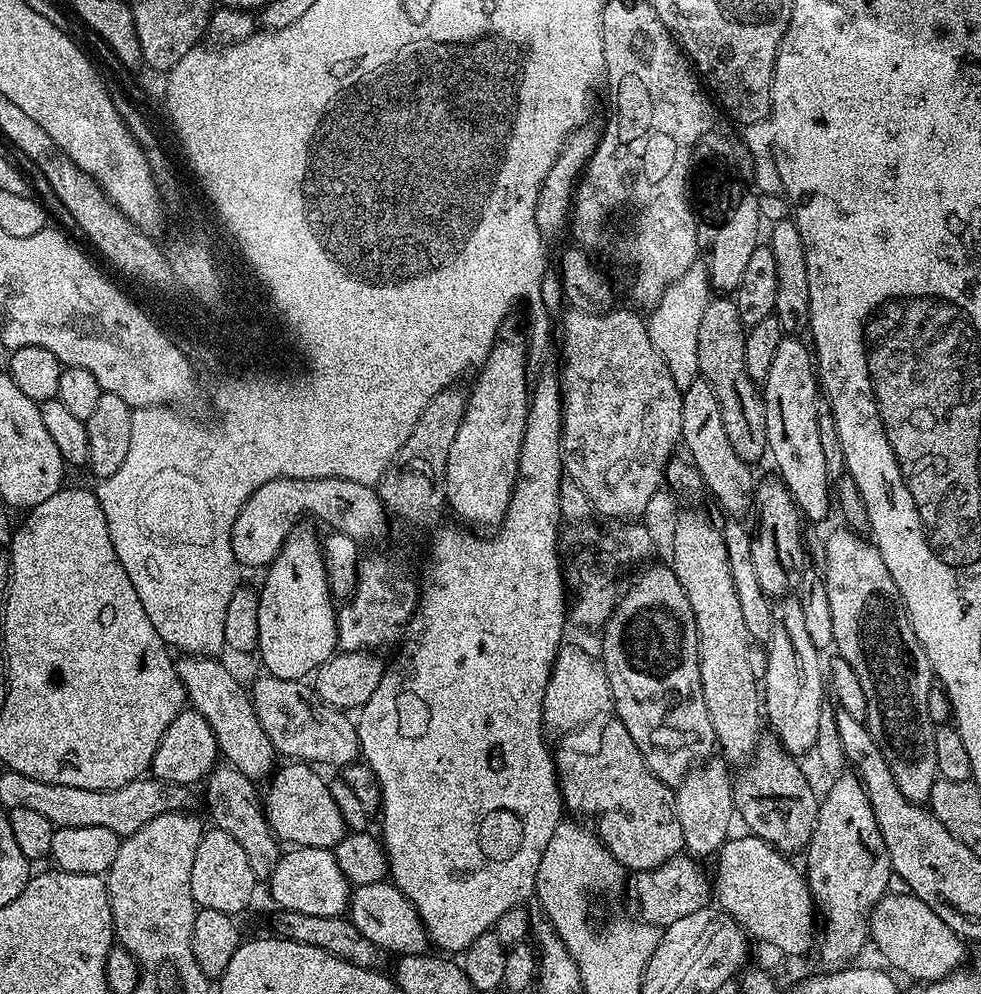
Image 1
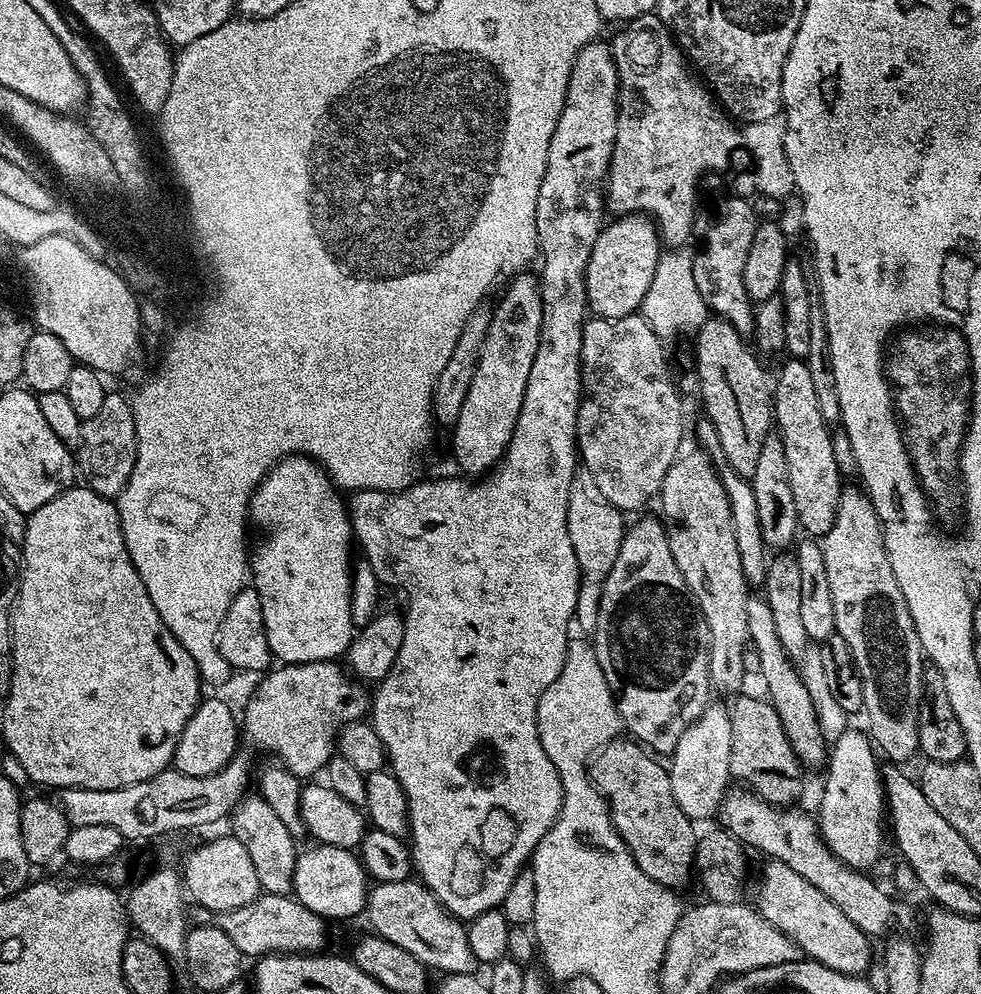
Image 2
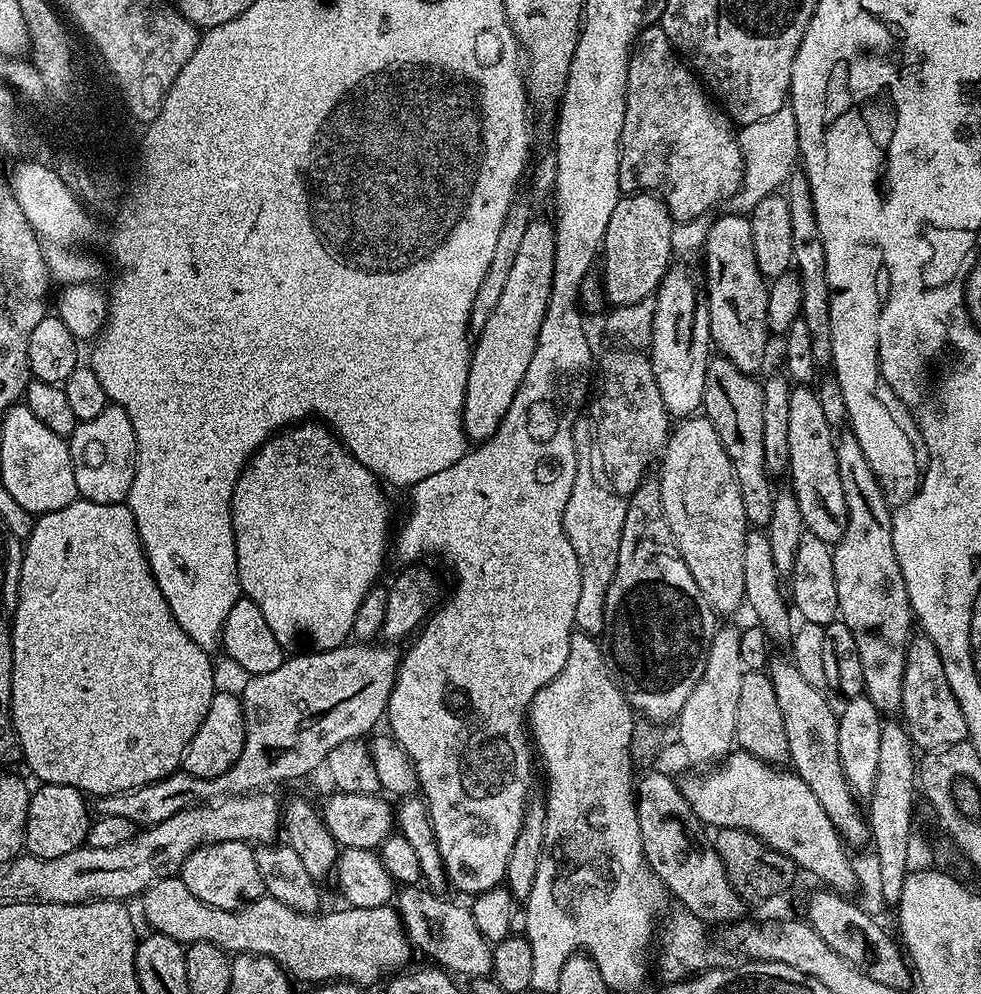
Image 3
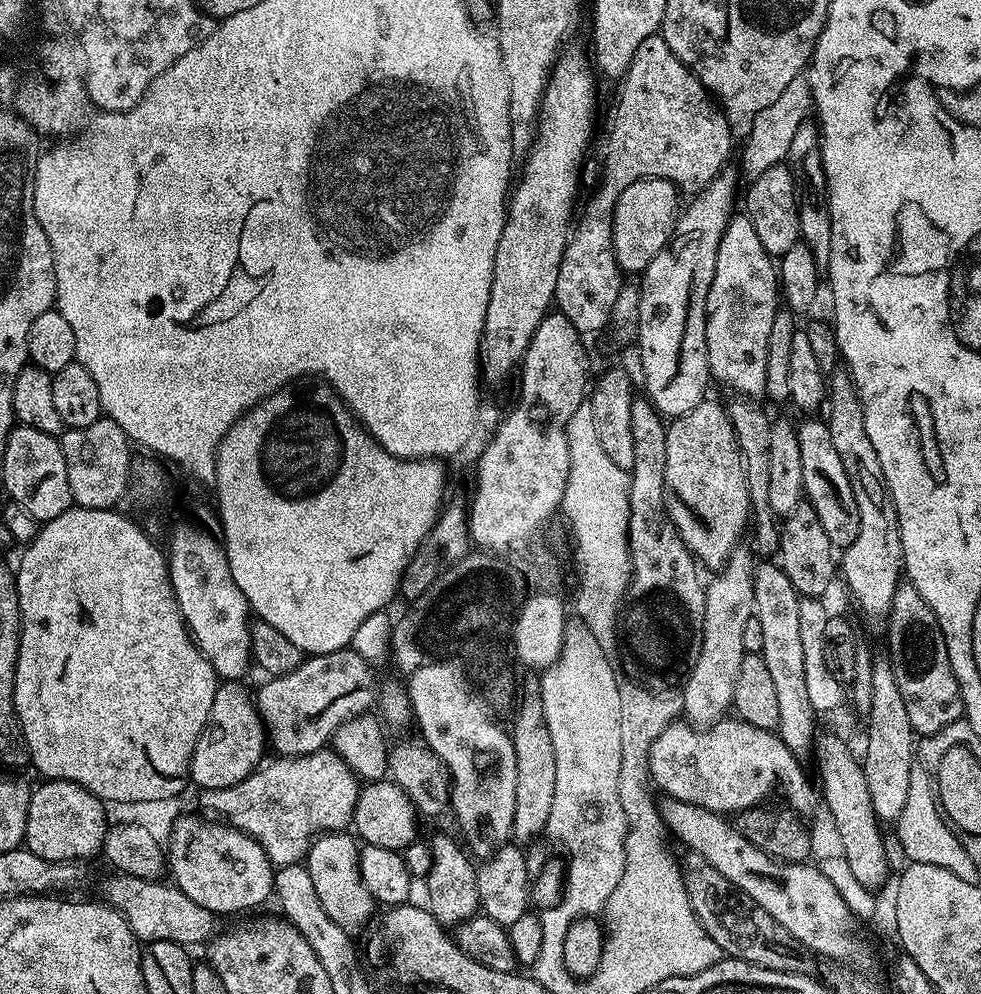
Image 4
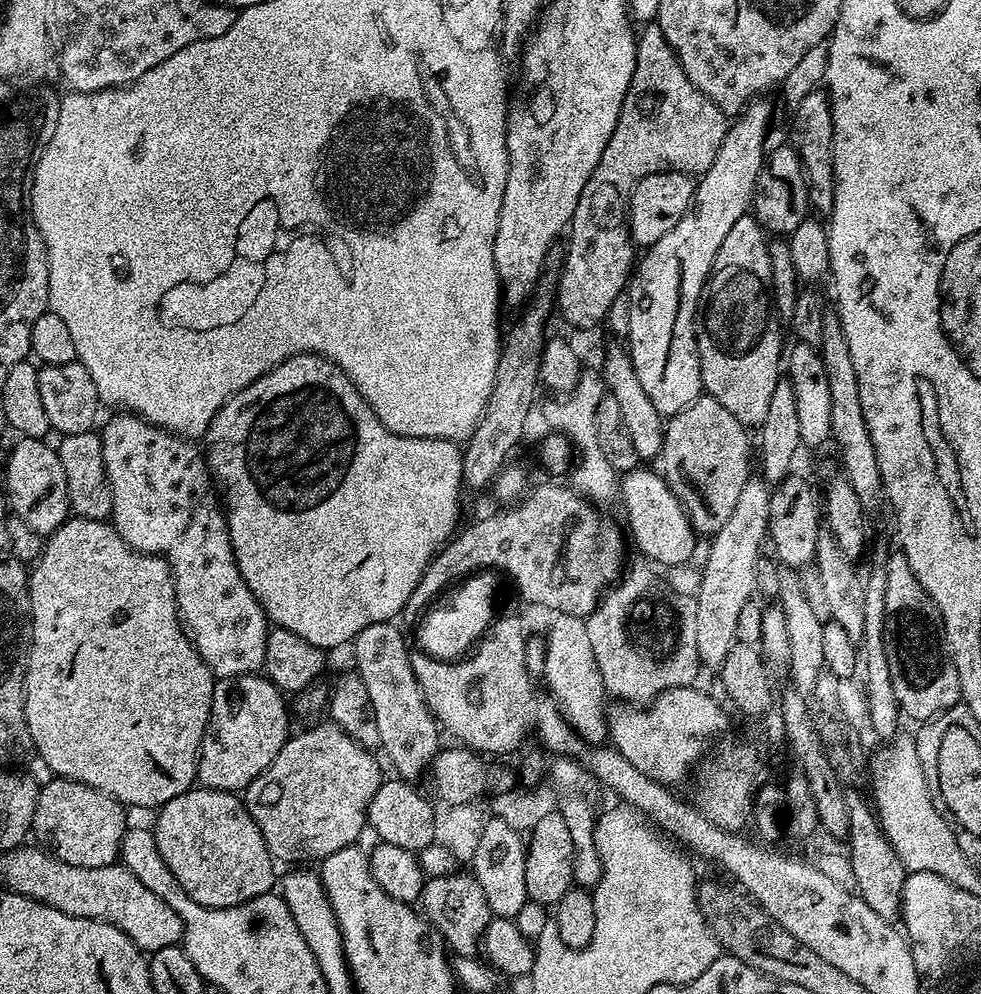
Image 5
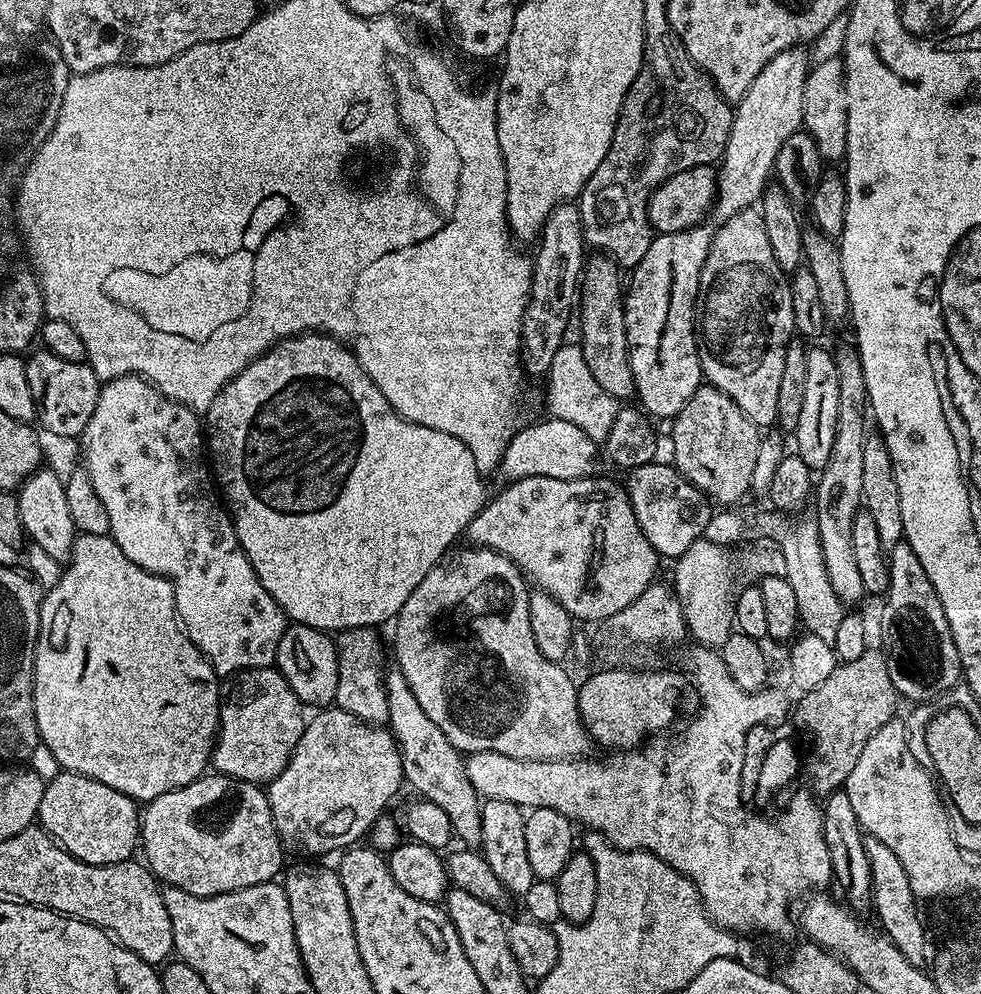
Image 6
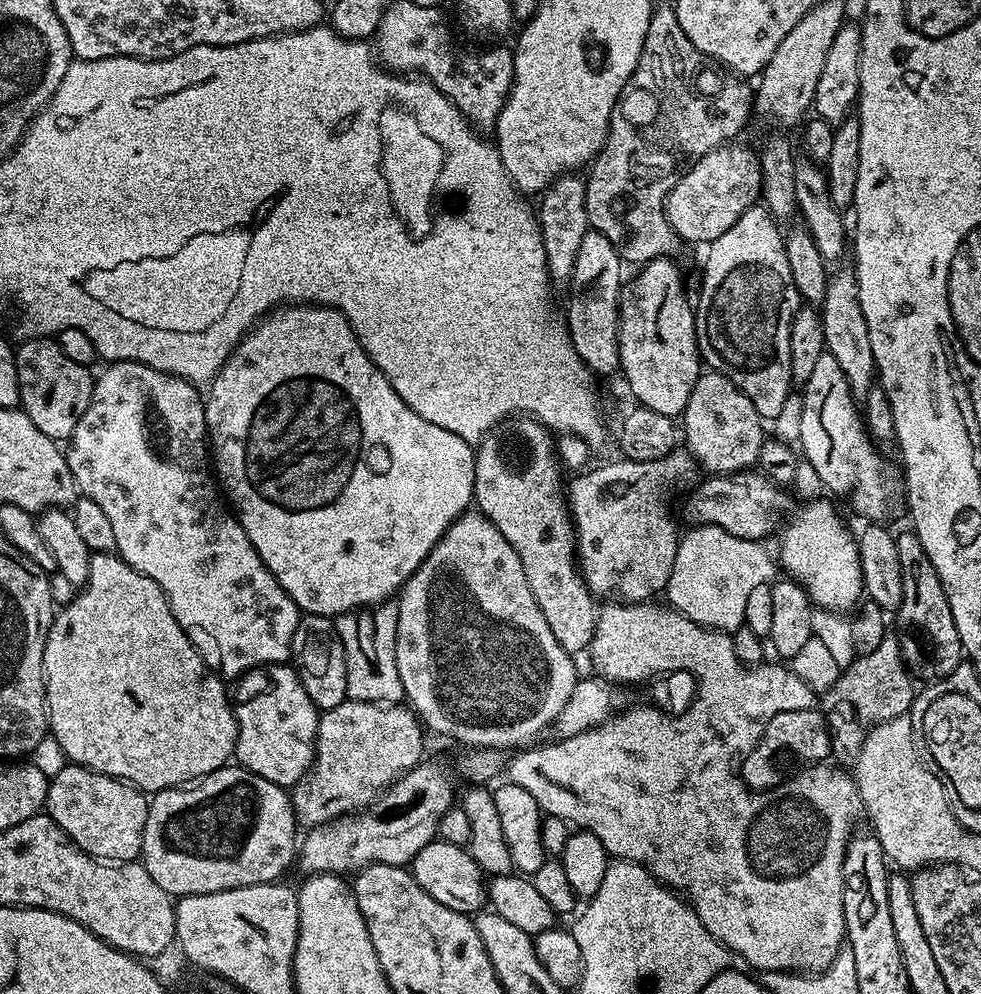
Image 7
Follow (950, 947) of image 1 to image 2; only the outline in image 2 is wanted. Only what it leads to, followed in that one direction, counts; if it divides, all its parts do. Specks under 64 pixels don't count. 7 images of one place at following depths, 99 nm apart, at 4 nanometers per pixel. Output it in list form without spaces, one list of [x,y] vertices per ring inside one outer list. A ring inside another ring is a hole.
[[[736,786],[724,793],[724,803],[720,806],[718,820],[741,844],[749,849],[757,848],[764,855],[764,858],[777,860],[786,866],[790,866],[790,870],[802,874],[802,878],[806,878],[806,882],[810,882],[810,886],[818,886],[818,890],[822,890],[822,894],[826,894],[826,898],[830,898],[830,902],[834,902],[834,906],[838,906],[838,910],[842,910],[842,914],[846,914],[846,918],[850,918],[850,922],[854,922],[854,926],[858,926],[858,930],[862,930],[869,938],[877,938],[876,936],[880,936],[879,938],[887,937],[893,931],[892,924],[906,923],[908,920],[907,910],[898,901],[891,900],[868,877],[871,875],[843,864],[826,846],[823,838],[820,837],[820,826],[817,817],[815,815],[807,816],[806,813],[799,812],[798,809],[799,807],[796,806],[783,808],[775,804],[768,804],[761,796],[756,795],[747,787]]]

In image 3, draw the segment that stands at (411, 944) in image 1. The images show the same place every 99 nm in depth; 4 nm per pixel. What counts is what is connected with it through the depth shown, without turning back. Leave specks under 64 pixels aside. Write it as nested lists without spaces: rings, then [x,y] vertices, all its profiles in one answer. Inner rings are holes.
[[[404,886],[399,889],[394,907],[400,913],[408,930],[408,939],[415,949],[420,951],[421,948],[432,959],[429,961],[433,965],[457,977],[491,977],[494,966],[493,945],[489,944],[486,938],[482,938],[482,930],[478,930],[474,923],[471,907],[464,905],[463,908],[446,897],[447,895],[437,894],[424,886]]]

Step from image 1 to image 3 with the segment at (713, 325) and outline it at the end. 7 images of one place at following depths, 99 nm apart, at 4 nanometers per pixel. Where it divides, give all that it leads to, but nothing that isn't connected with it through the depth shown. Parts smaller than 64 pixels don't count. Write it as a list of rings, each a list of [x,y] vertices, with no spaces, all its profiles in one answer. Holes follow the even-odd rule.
[[[719,354],[713,355],[706,366],[703,415],[718,430],[726,454],[734,466],[738,478],[738,490],[742,490],[742,507],[746,510],[749,525],[756,530],[767,529],[770,514],[774,514],[774,487],[768,482],[766,456],[762,451],[762,398],[764,385],[755,375],[738,370],[734,362]]]

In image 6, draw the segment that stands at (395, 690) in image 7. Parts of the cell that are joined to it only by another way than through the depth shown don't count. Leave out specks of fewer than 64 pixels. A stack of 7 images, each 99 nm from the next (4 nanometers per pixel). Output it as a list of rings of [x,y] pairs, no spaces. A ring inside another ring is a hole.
[[[347,628],[335,637],[338,650],[338,694],[335,707],[346,710],[346,714],[354,714],[354,718],[366,721],[367,724],[377,726],[387,725],[388,707],[386,706],[386,686],[384,685],[384,644],[380,641],[376,628]]]

